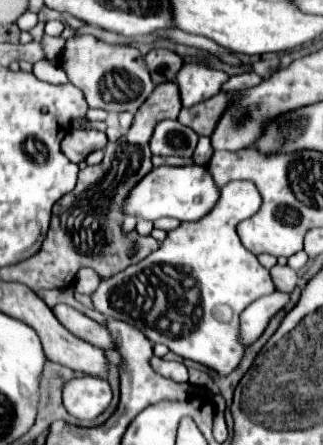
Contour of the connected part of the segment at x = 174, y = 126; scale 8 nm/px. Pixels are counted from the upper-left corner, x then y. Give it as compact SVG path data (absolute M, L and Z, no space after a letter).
M163 119L155 125L153 135L149 139L149 147L153 155L161 155L161 157L177 155L183 159L191 159L197 147L197 139L199 135L193 129L181 125L179 121Z

